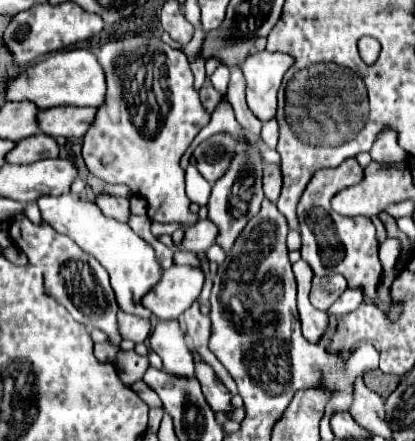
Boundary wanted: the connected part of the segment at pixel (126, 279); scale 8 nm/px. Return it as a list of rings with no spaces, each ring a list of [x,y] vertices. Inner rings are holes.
[[[69,189],[63,191],[59,196],[45,195],[39,197],[37,205],[39,205],[41,217],[45,223],[53,225],[53,229],[57,233],[71,237],[85,253],[95,257],[107,269],[119,309],[125,313],[131,313],[131,315],[139,315],[139,317],[149,319],[151,311],[145,311],[145,307],[141,307],[139,299],[161,277],[161,267],[155,259],[151,245],[147,245],[137,233],[133,233],[129,225],[119,223],[111,217],[105,217],[93,201],[79,199]],[[67,205],[69,205],[69,211],[67,211]]]

